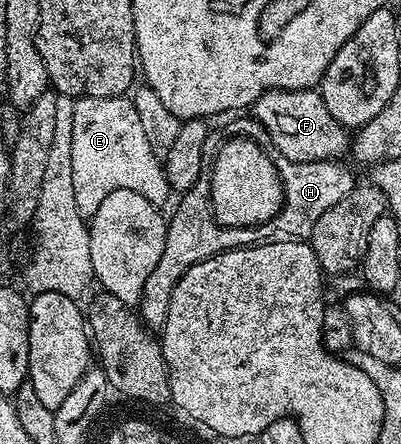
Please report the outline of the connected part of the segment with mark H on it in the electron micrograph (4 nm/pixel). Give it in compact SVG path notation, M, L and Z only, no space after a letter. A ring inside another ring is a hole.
M279 156L274 159L274 163L280 179L283 181L283 207L262 229L227 229L224 226L219 226L211 214L210 177L199 178L197 184L193 184L193 188L182 191L180 198L183 199L180 200L179 207L167 218L165 252L161 252L161 260L157 264L157 268L153 268L153 272L149 272L149 280L145 280L145 288L139 297L137 313L148 330L152 332L162 331L165 320L169 316L169 300L173 300L173 288L177 288L181 276L185 276L185 272L189 272L189 268L193 268L193 264L201 264L226 250L237 250L241 246L257 246L264 239L269 242L310 239L313 224L317 224L317 220L321 220L321 215L329 212L329 208L333 208L333 204L338 204L345 196L349 196L349 192L357 185L357 178L351 175L350 168L342 166L344 163L339 160L294 162Z

